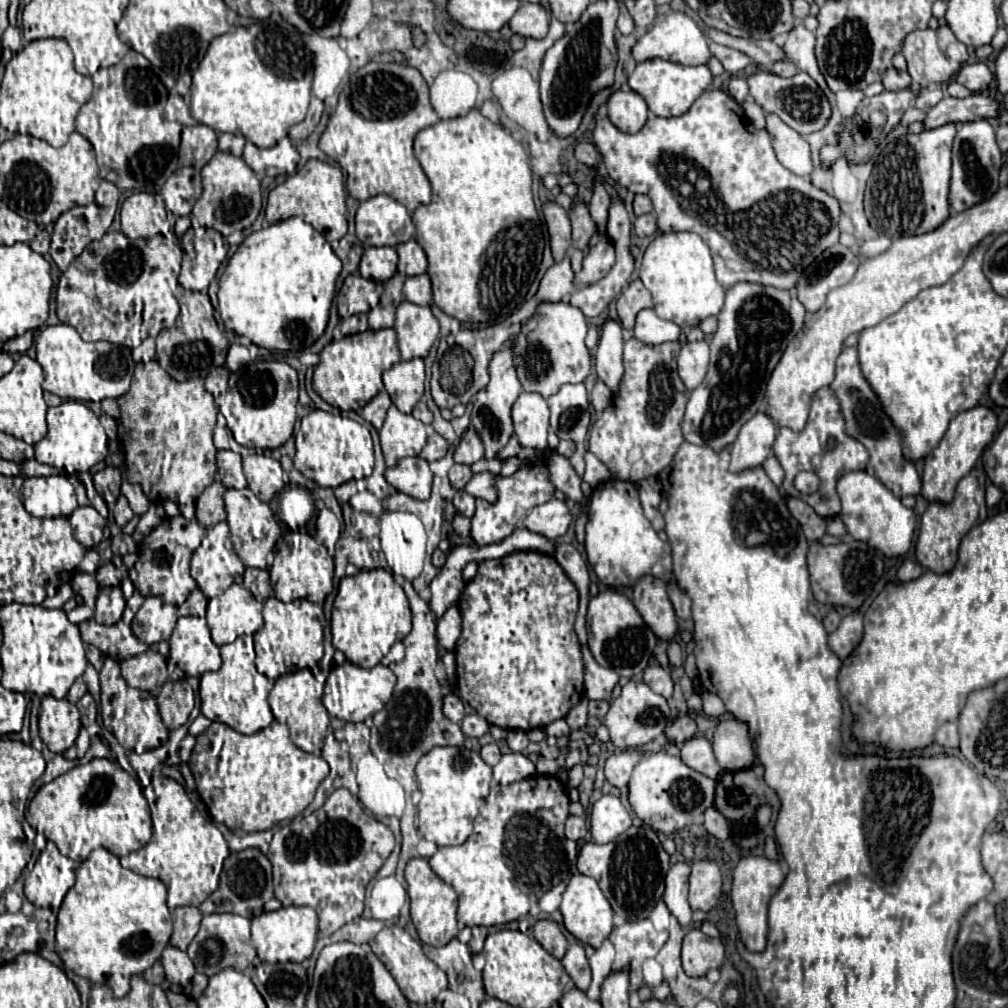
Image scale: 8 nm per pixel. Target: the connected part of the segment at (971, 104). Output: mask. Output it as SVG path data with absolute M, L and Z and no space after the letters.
M972 94L968 98L944 96L936 106L930 108L924 126L940 128L944 124L964 124L980 118L998 118L1002 114L1002 104L994 96Z

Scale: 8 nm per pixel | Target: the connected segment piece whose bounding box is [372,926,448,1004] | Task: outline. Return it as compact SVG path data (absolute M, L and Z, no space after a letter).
M388 926L378 932L376 940L372 942L372 952L382 960L388 972L394 976L396 984L400 986L402 994L416 1004L430 1004L442 990L448 988L446 972L440 970L430 958L426 958L420 942L416 942L404 928Z

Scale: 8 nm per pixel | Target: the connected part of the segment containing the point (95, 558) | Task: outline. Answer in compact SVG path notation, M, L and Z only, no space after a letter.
M90 548L90 550L86 552L86 556L84 556L84 560L80 562L78 570L80 570L80 572L88 572L88 574L94 574L98 566L100 566L100 554L98 554L94 548Z

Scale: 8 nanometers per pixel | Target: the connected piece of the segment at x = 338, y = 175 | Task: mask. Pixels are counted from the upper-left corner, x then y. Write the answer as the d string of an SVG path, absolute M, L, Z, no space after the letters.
M308 160L294 176L278 184L266 204L266 220L276 224L290 216L302 216L310 226L314 226L328 242L340 240L346 234L346 192L342 172L320 160Z

